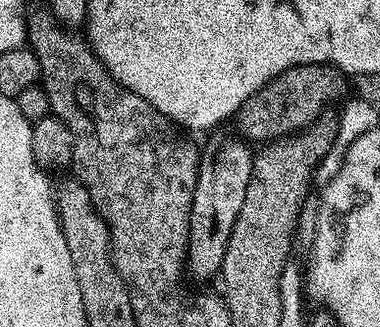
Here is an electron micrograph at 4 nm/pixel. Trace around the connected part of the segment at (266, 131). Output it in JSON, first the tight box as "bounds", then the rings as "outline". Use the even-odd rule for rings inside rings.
{"bounds":[237,63,348,141],"outline":[[[310,63],[290,67],[273,81],[264,85],[257,94],[249,97],[237,112],[237,120],[248,140],[278,141],[310,128],[315,119],[330,103],[346,100],[348,76],[329,63]]]}

